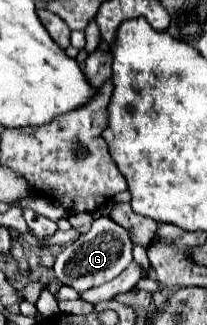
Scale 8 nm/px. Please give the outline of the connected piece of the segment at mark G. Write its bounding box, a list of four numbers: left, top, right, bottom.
[54,217,132,293]

